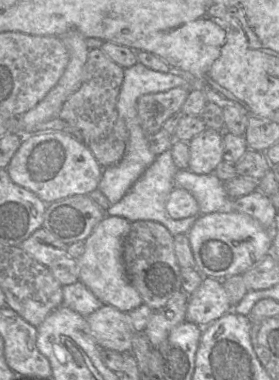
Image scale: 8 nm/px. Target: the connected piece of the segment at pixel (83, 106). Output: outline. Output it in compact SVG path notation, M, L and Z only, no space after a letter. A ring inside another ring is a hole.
M101 49L89 50L83 70L83 82L65 101L58 115L58 118L81 133L83 143L102 168L112 166L122 159L129 140L129 130L116 107L123 79L123 67L112 61Z

